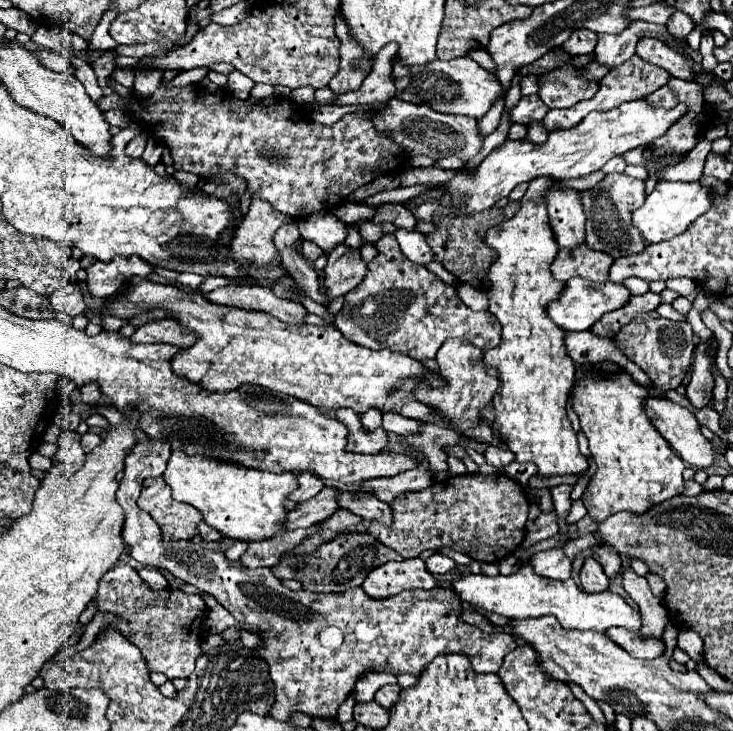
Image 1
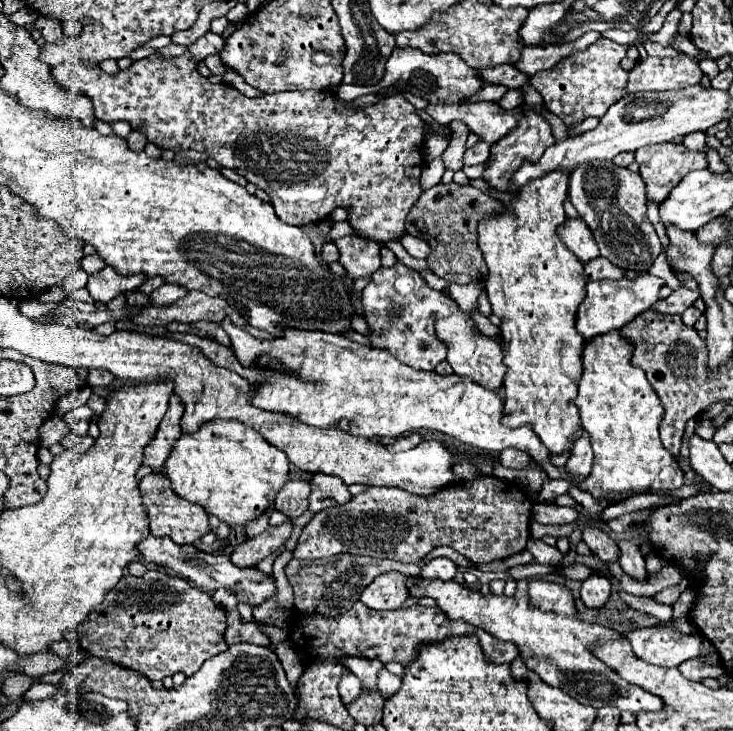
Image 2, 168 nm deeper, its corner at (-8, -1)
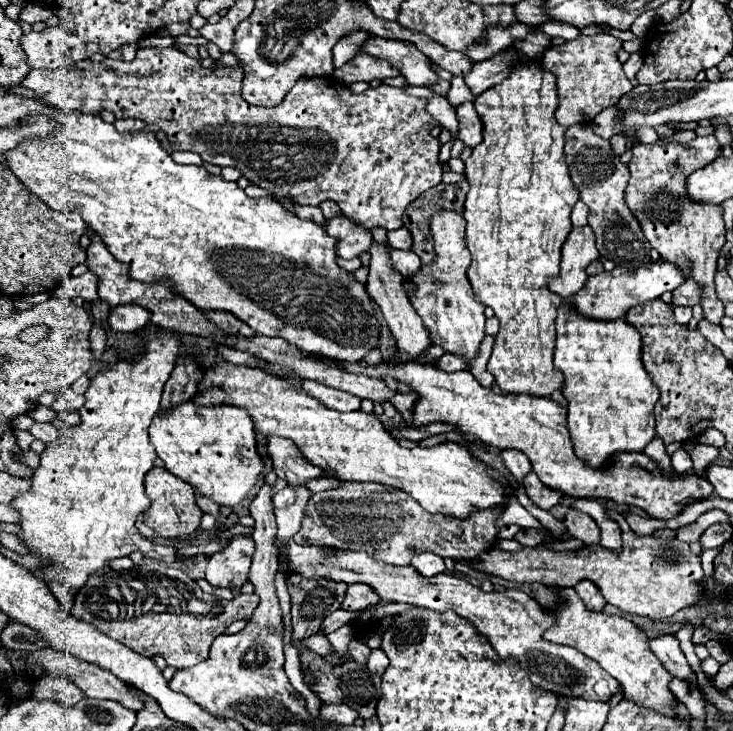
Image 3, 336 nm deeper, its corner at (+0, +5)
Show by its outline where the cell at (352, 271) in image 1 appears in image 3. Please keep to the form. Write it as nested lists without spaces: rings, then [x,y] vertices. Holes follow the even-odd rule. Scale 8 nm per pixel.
[[[345,215],[329,219],[327,233],[337,239],[337,255],[343,259],[355,259],[361,253],[369,253],[373,245],[371,233],[365,233],[365,229],[357,229],[357,225],[353,227]]]

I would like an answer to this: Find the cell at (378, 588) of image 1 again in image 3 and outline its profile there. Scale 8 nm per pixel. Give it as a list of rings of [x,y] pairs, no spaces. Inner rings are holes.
[[[353,583],[347,589],[347,593],[345,593],[343,609],[359,611],[359,609],[365,609],[365,607],[371,607],[371,605],[377,605],[377,603],[379,603],[379,597],[377,597],[377,593],[369,585]]]

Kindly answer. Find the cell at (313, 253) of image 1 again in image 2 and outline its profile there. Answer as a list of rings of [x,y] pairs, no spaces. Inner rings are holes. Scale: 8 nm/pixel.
[[[331,241],[323,243],[323,249],[321,249],[321,259],[323,259],[327,265],[331,265],[331,263],[335,263],[335,261],[339,259],[339,251],[337,251],[335,243],[331,243]]]

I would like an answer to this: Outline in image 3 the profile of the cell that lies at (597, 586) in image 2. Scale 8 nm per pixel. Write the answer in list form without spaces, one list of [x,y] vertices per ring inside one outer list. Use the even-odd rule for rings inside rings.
[[[583,579],[575,585],[577,595],[581,597],[581,601],[585,603],[585,607],[589,611],[601,611],[605,607],[605,599],[601,595],[601,591],[597,589],[597,585],[593,585],[589,579]]]

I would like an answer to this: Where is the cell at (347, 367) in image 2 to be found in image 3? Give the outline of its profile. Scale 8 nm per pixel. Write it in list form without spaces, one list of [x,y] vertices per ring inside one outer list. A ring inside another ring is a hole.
[[[317,357],[333,367],[343,367],[349,373],[361,373],[377,379],[393,377],[395,381],[411,387],[417,393],[417,401],[413,405],[413,425],[427,423],[449,423],[461,429],[465,435],[473,435],[485,445],[495,449],[517,449],[525,453],[531,461],[537,477],[551,489],[557,489],[571,497],[603,497],[613,499],[617,503],[637,505],[649,513],[653,519],[669,519],[675,517],[679,509],[679,501],[691,499],[707,499],[711,495],[711,483],[693,473],[679,475],[673,479],[663,477],[661,469],[651,461],[645,453],[617,453],[617,465],[609,469],[609,473],[601,473],[597,469],[587,469],[585,463],[575,463],[575,451],[571,445],[565,411],[551,401],[549,397],[533,397],[533,395],[505,395],[495,393],[493,389],[483,387],[467,369],[445,373],[431,365],[421,363],[387,363],[381,361],[377,365],[367,365],[363,361],[335,361],[327,357]]]

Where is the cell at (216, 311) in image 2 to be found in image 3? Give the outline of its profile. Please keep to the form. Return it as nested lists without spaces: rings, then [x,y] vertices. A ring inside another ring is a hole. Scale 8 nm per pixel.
[[[119,305],[109,313],[109,325],[113,331],[131,333],[149,323],[151,313],[141,305]]]

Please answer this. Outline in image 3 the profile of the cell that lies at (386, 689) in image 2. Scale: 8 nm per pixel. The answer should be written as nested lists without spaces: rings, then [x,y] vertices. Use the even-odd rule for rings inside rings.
[[[373,649],[373,653],[369,655],[369,661],[367,661],[367,669],[375,675],[383,675],[385,669],[389,665],[389,659],[387,655],[381,651],[381,649]]]

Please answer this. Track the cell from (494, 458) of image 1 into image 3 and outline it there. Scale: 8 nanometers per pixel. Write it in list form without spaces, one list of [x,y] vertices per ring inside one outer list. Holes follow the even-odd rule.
[[[505,449],[499,453],[499,457],[503,459],[505,467],[511,471],[511,475],[517,479],[517,481],[523,481],[525,475],[531,471],[531,465],[529,465],[529,459],[521,453],[521,451],[515,451],[515,449]]]

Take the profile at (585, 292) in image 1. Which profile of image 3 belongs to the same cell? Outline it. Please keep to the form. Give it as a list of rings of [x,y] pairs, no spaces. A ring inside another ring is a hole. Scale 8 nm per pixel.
[[[655,261],[651,267],[639,267],[639,269],[627,269],[617,267],[611,273],[599,273],[587,279],[583,289],[573,295],[575,311],[581,317],[589,319],[619,319],[623,317],[631,307],[645,303],[649,299],[661,297],[665,291],[677,289],[685,281],[685,275],[675,265],[669,265],[665,261]]]

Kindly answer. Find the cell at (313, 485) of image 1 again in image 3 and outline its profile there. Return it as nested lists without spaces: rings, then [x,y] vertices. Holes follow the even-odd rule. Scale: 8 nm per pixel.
[[[287,485],[283,489],[279,489],[275,495],[273,495],[273,505],[275,507],[289,507],[295,503],[295,491]]]

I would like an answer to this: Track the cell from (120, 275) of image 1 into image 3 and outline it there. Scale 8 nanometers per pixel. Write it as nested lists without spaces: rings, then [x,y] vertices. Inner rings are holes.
[[[87,271],[87,273],[79,275],[79,277],[69,277],[69,279],[65,279],[65,281],[55,289],[53,295],[57,295],[57,297],[67,297],[67,299],[79,295],[79,297],[83,297],[85,301],[97,301],[97,299],[99,299],[99,295],[97,295],[97,285],[99,285],[99,277],[97,277],[93,271]]]

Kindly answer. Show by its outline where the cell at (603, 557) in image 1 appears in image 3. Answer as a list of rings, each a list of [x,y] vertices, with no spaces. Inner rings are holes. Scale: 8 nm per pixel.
[[[569,511],[565,517],[565,525],[567,525],[567,533],[573,539],[581,539],[583,545],[599,545],[601,539],[601,529],[595,523],[593,517],[581,513],[581,511]]]

